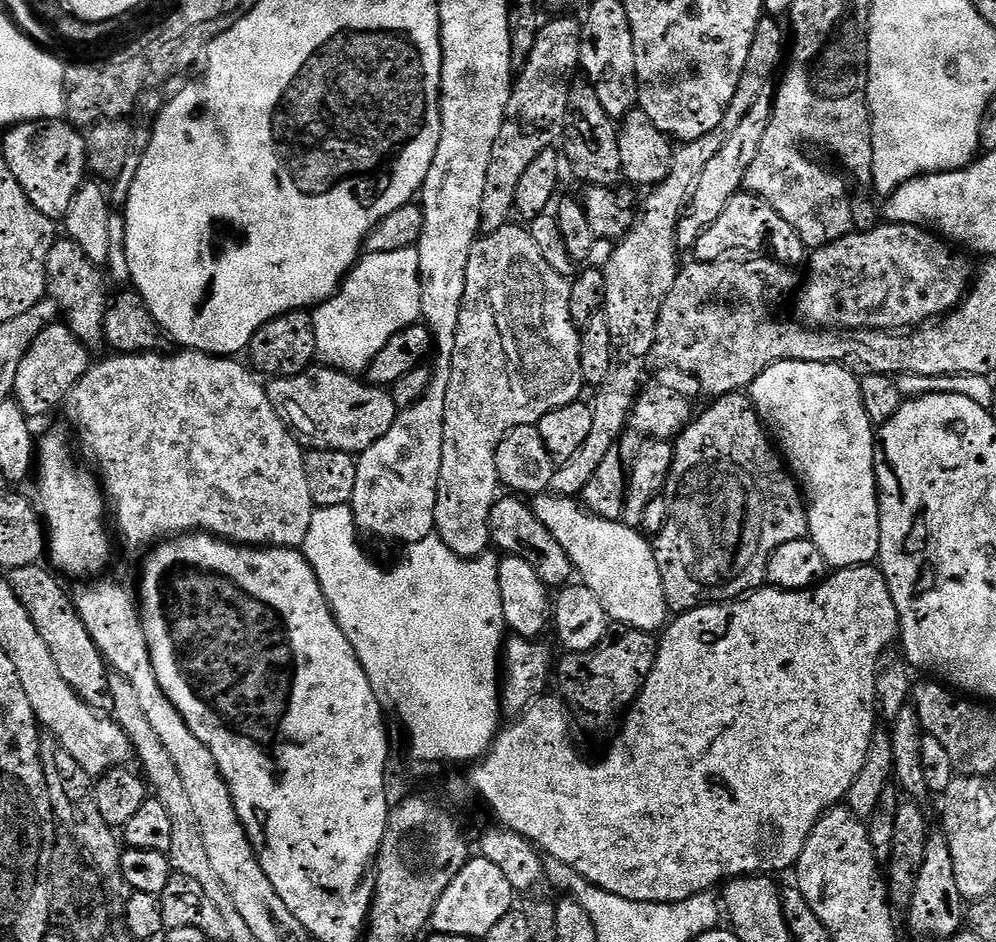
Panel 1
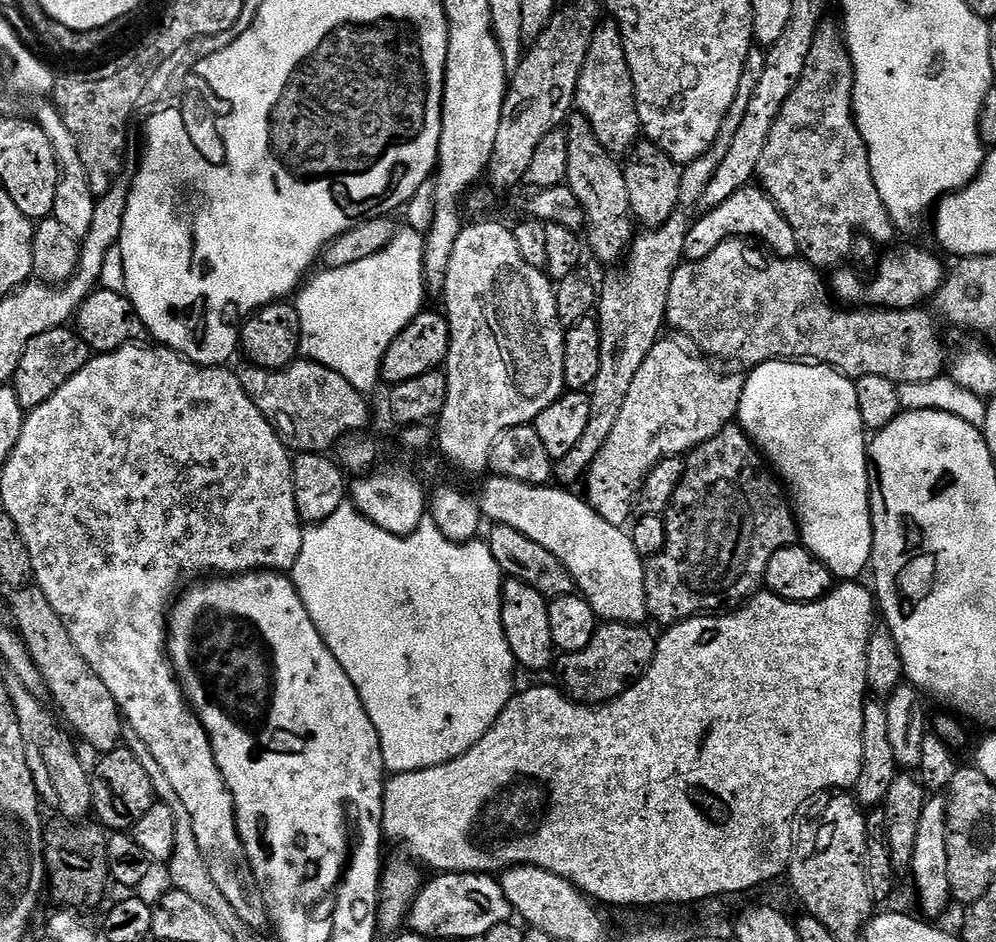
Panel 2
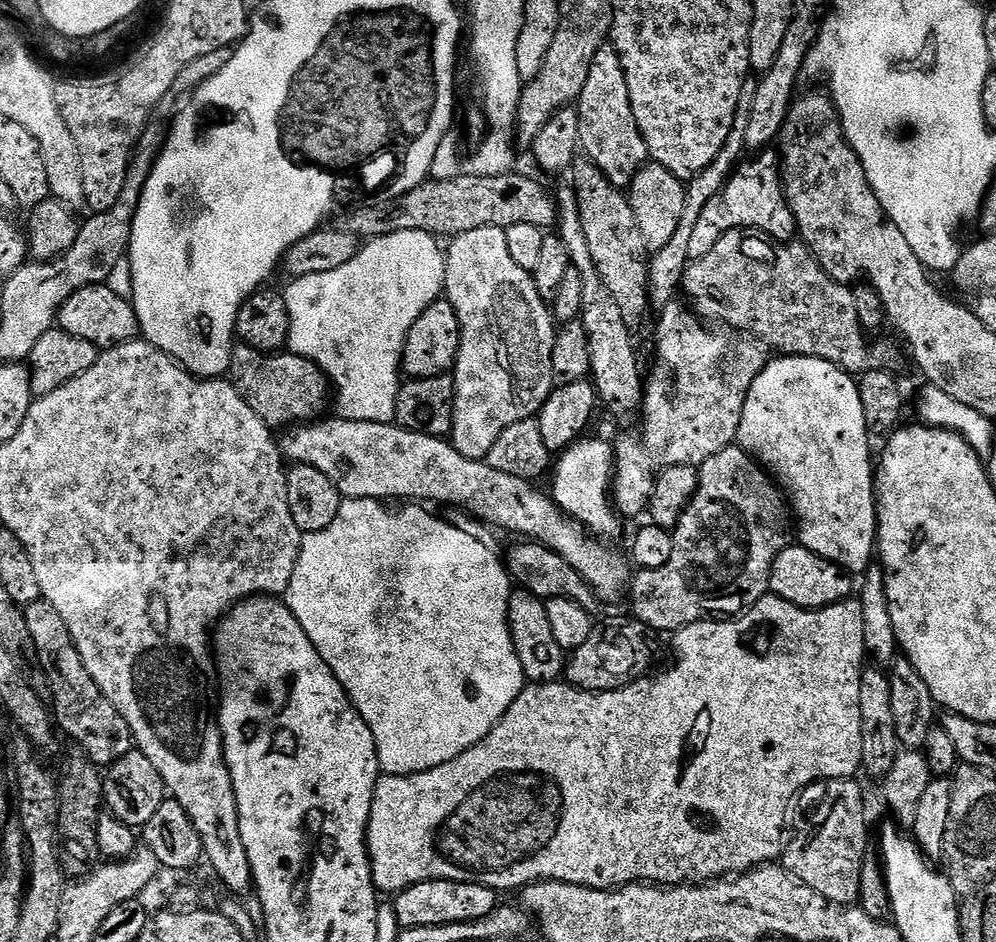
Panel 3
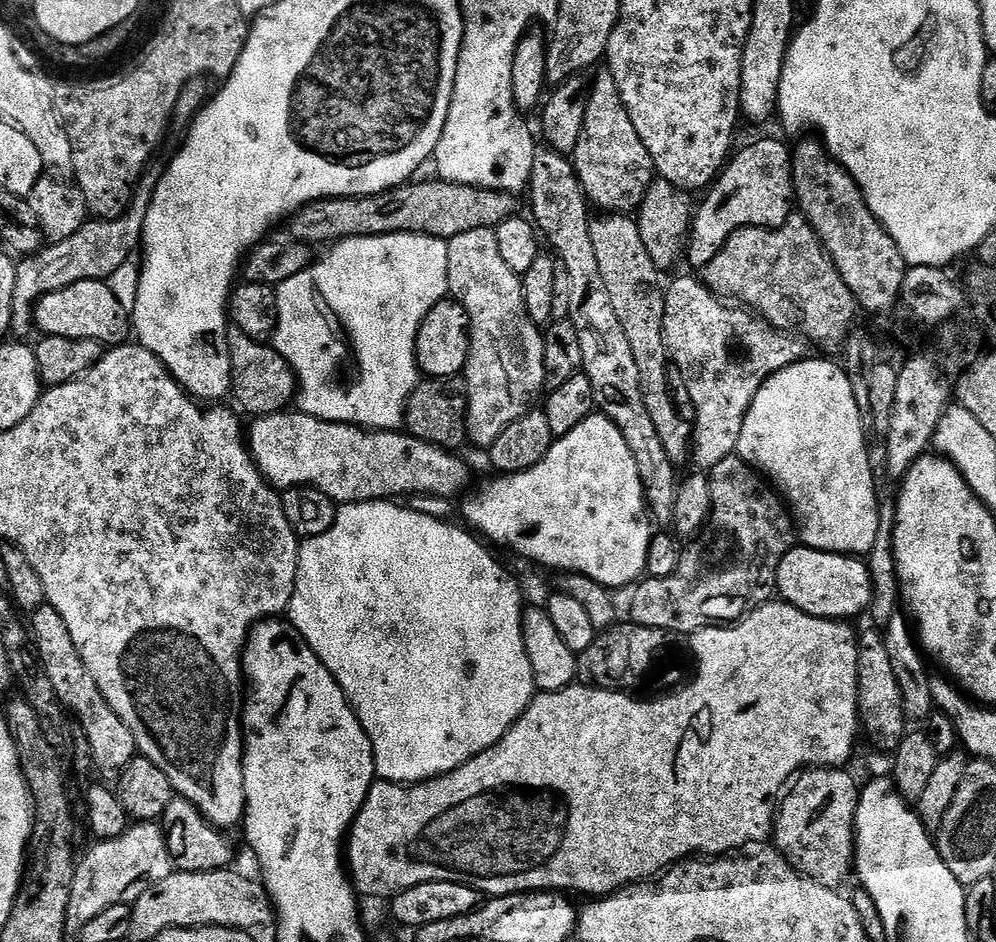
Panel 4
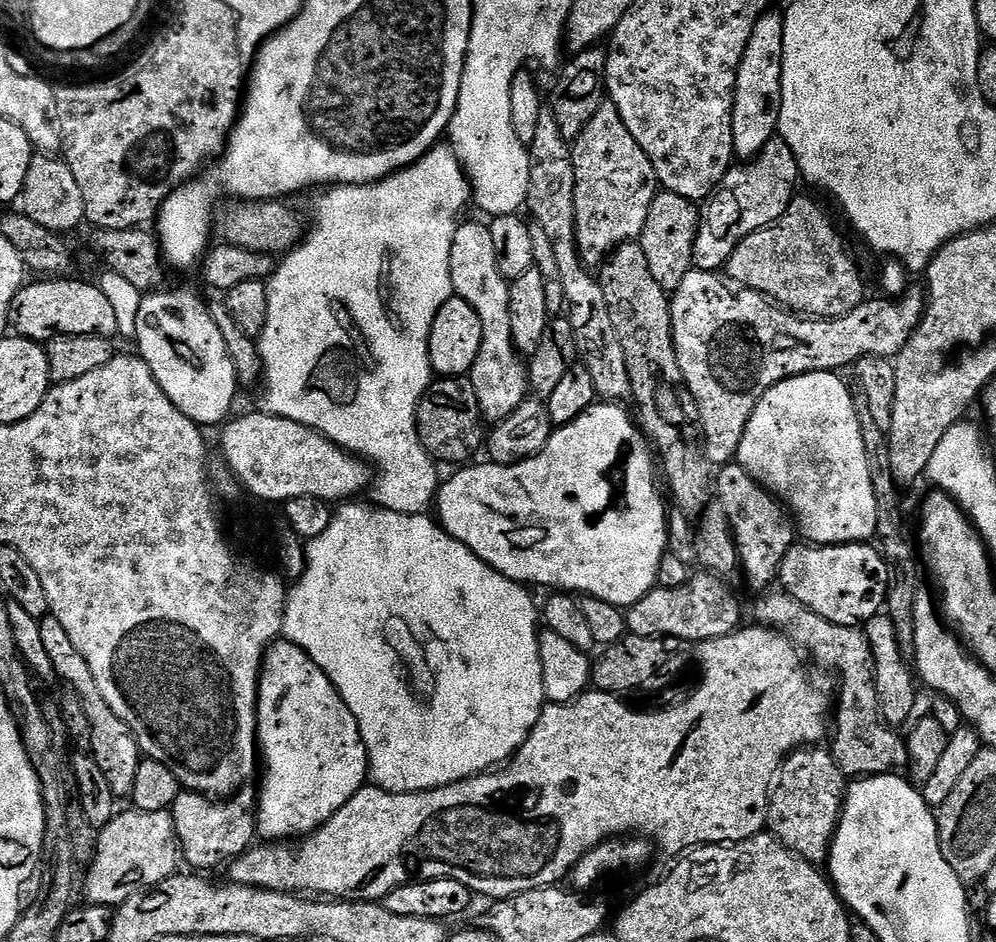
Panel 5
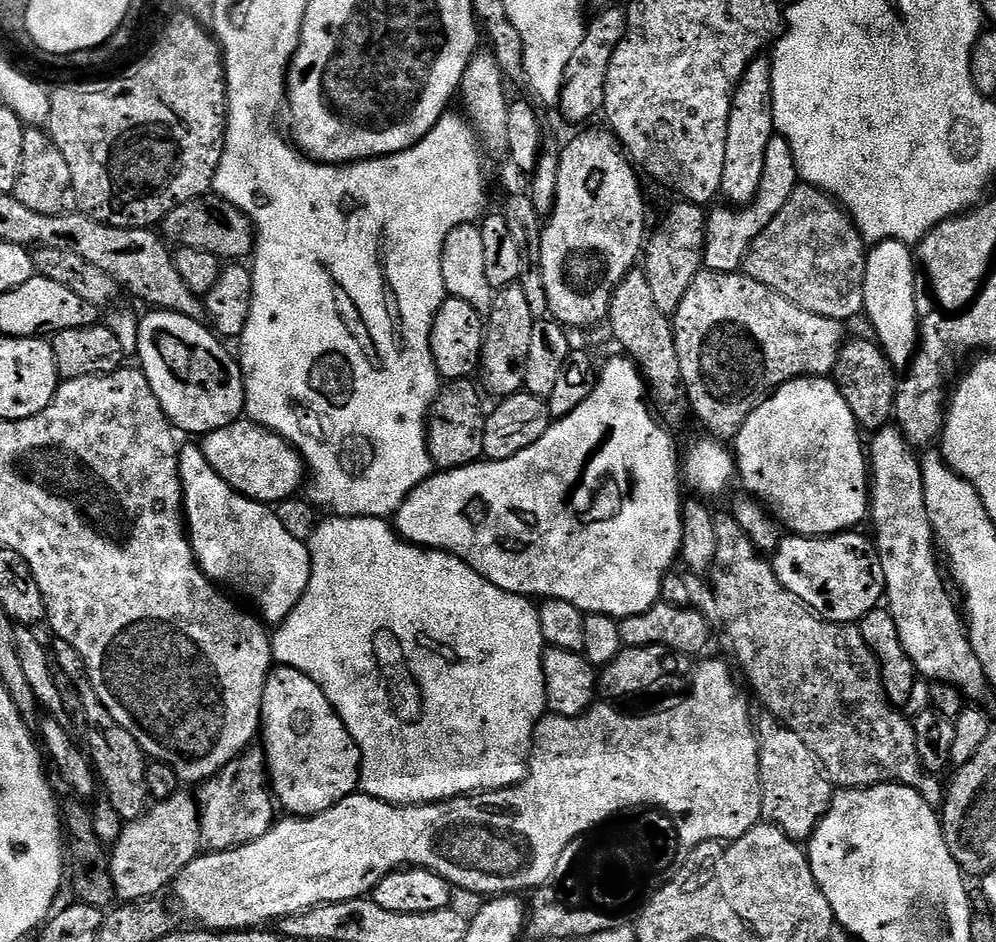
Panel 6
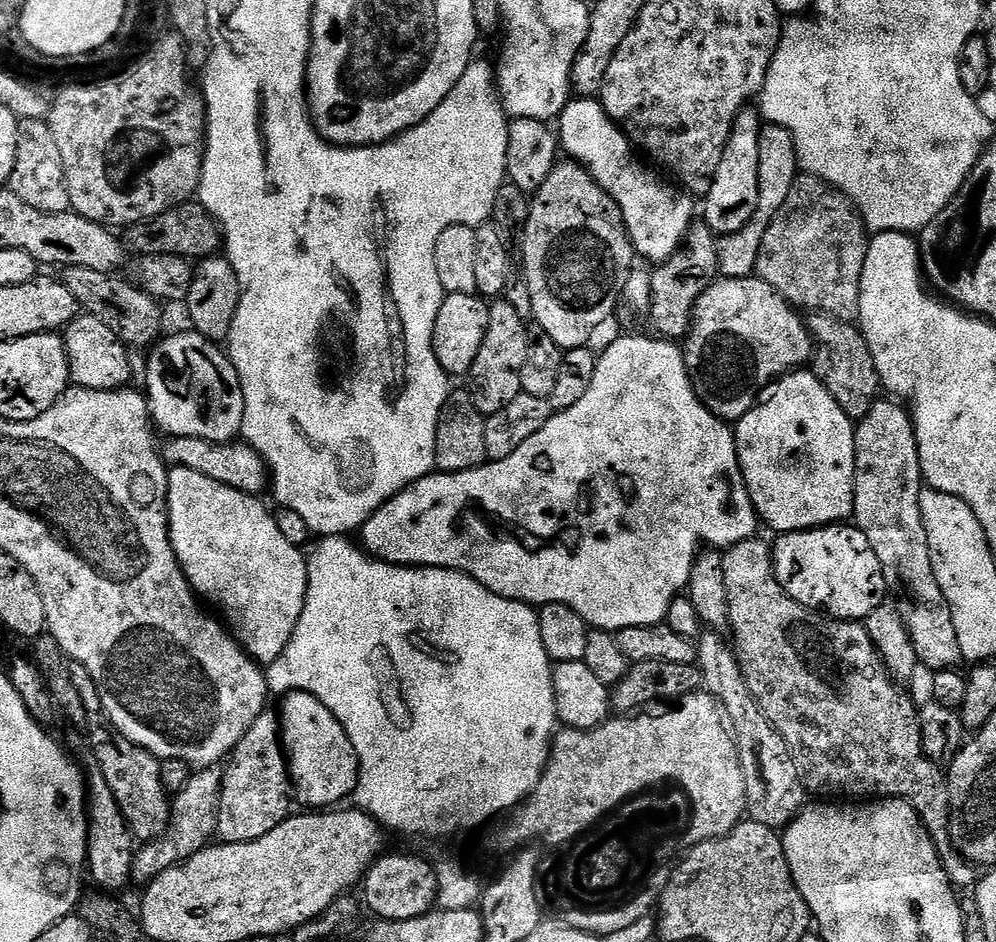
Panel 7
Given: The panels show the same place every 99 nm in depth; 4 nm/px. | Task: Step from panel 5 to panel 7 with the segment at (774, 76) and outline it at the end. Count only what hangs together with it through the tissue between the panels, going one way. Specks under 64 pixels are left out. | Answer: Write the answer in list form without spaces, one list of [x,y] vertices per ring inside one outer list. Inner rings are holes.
[[[755,107],[743,108],[734,118],[734,126],[730,130],[730,138],[726,142],[726,150],[722,150],[722,162],[718,162],[718,174],[714,174],[714,186],[710,186],[707,196],[703,197],[704,216],[703,223],[710,226],[710,230],[716,233],[717,237],[733,236],[738,234],[754,218],[758,210],[758,194],[760,193],[758,184],[759,170],[759,150],[760,150],[760,129],[762,127],[762,117]]]

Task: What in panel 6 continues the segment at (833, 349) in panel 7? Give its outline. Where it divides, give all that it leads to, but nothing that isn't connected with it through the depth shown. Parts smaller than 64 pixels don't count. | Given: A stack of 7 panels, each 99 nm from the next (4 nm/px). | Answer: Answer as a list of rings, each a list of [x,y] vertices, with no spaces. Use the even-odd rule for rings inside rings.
[[[849,339],[845,343],[836,354],[834,382],[842,398],[846,398],[846,406],[850,406],[850,414],[854,414],[857,425],[865,433],[875,434],[879,428],[889,427],[893,423],[898,372],[892,367],[892,363],[886,358],[886,354],[875,339]]]

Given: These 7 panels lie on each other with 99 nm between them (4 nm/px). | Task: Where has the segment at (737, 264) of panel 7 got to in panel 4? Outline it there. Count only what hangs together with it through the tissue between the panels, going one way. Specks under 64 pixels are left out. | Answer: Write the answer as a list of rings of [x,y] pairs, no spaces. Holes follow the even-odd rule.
[[[756,140],[748,144],[740,153],[729,159],[724,165],[719,176],[707,189],[704,201],[699,201],[692,218],[692,231],[688,234],[686,245],[686,264],[692,270],[703,270],[711,262],[714,254],[726,246],[726,242],[738,230],[743,228],[780,228],[788,221],[794,212],[794,193],[792,190],[792,153],[789,145],[784,145],[780,140]]]

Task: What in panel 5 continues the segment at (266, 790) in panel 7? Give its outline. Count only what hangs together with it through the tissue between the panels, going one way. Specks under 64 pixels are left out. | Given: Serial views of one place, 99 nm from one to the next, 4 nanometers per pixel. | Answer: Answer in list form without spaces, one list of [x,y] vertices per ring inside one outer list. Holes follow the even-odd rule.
[[[242,787],[227,798],[213,798],[200,792],[182,790],[170,811],[183,863],[189,864],[192,867],[189,869],[197,873],[208,874],[211,868],[231,865],[257,843],[258,792],[255,787]]]

